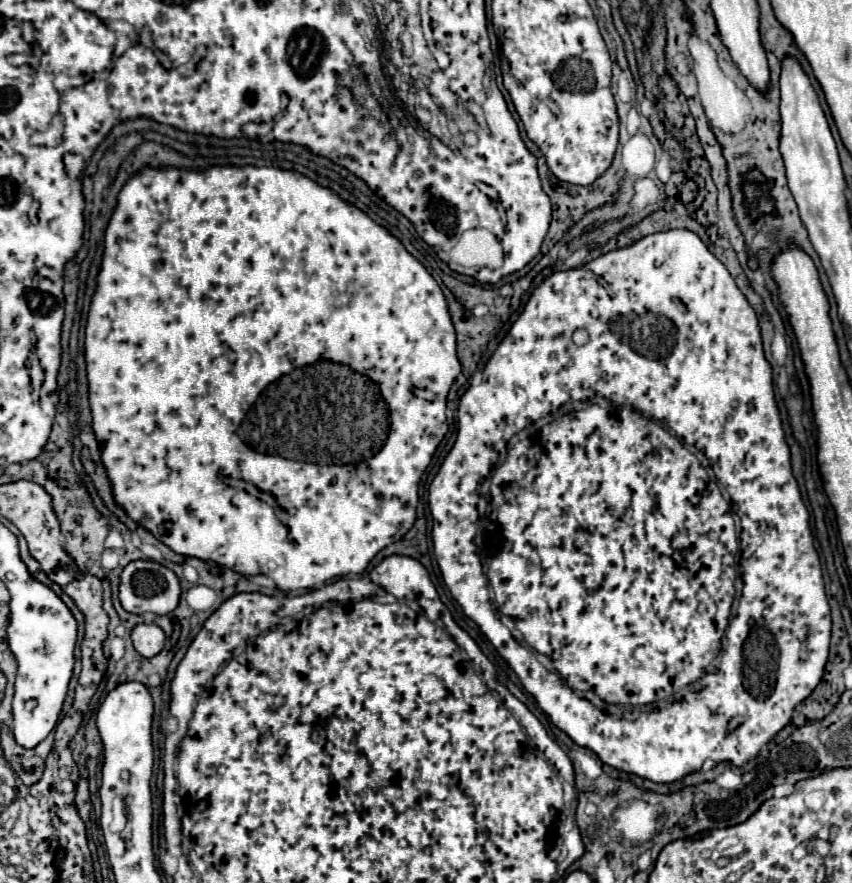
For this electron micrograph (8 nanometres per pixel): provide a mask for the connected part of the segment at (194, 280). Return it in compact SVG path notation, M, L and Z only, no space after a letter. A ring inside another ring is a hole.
M251 164L213 166L207 170L145 166L125 182L105 230L103 262L85 328L85 366L93 432L101 446L101 462L107 470L113 498L127 516L181 556L215 562L243 576L265 574L285 594L299 588L315 588L349 572L361 574L379 550L409 532L419 502L419 480L447 434L447 392L461 372L455 328L443 290L393 234L373 222L363 210L345 202L331 188L317 184L305 174ZM231 480L257 486L261 494L275 498L281 510L265 504L249 490L231 490Z

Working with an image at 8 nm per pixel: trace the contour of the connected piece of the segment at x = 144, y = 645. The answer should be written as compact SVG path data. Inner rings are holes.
M139 624L131 632L131 640L133 640L135 650L143 658L153 658L153 656L157 656L161 652L163 642L165 642L165 634L155 624Z

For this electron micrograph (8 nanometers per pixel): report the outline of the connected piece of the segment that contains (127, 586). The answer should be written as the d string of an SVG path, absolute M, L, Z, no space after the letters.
M135 560L135 562L129 562L121 572L119 600L121 600L121 606L131 614L143 614L143 612L153 612L157 616L169 614L177 608L179 596L181 596L181 586L177 576L169 568L161 566L159 562Z

